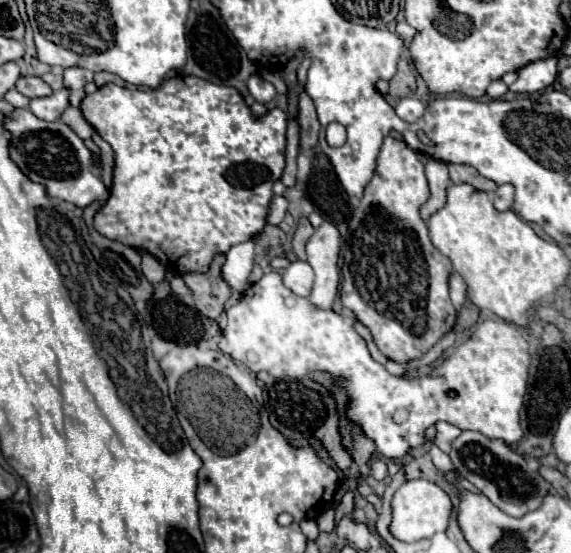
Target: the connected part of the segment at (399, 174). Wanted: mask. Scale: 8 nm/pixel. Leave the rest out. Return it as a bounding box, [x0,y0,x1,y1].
[341,136,455,362]

